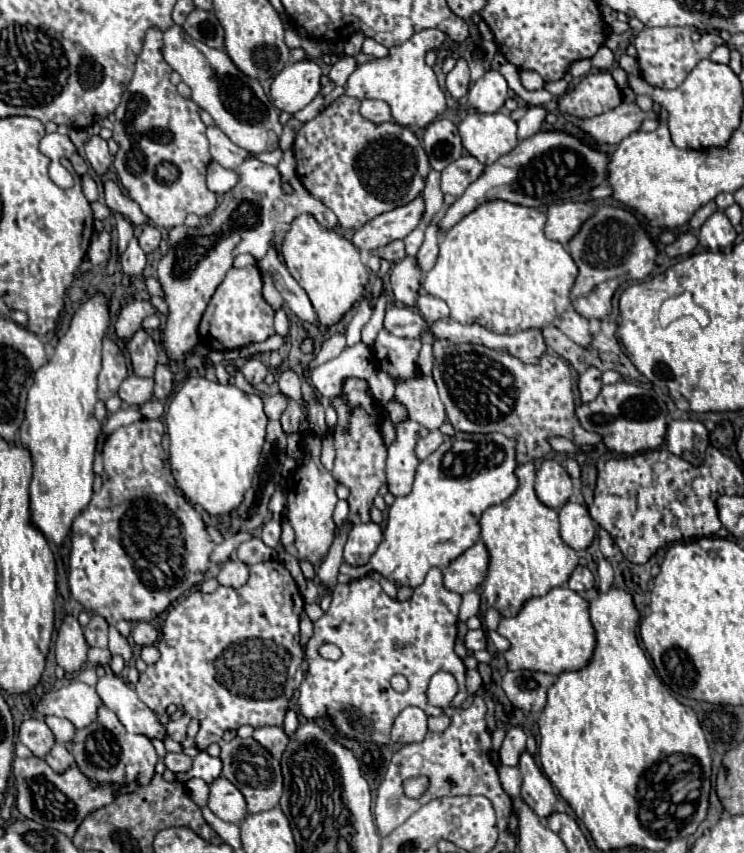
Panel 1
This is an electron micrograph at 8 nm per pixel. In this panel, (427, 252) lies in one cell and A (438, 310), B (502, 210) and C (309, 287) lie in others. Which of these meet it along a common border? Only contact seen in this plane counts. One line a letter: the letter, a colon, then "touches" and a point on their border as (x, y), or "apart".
A: apart
B: touches (437, 254)
C: apart

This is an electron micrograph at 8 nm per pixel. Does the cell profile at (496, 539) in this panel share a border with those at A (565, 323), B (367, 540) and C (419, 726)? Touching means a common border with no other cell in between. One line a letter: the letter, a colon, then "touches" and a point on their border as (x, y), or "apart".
A: apart
B: apart
C: apart

